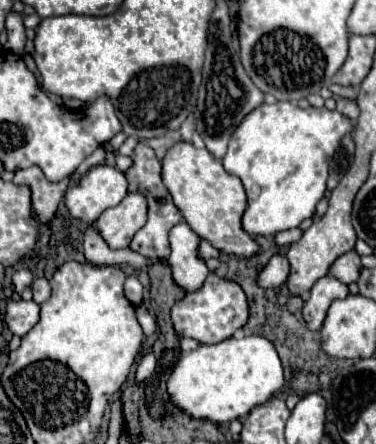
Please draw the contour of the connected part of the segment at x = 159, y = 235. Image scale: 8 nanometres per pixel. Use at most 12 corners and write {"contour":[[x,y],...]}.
{"contour":[[138,142],[124,172],[128,192],[148,200],[130,248],[168,258],[168,232],[182,222],[162,184],[160,160]]}

